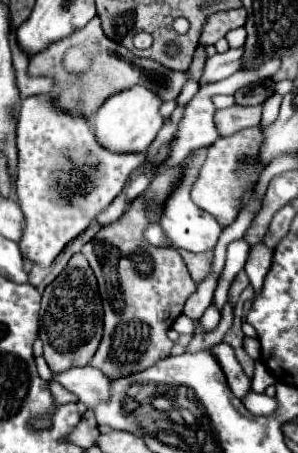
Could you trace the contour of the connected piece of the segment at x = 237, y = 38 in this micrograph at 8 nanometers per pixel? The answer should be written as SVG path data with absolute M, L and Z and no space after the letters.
M233 28L227 32L227 42L229 42L229 48L239 48L245 44L245 28Z

